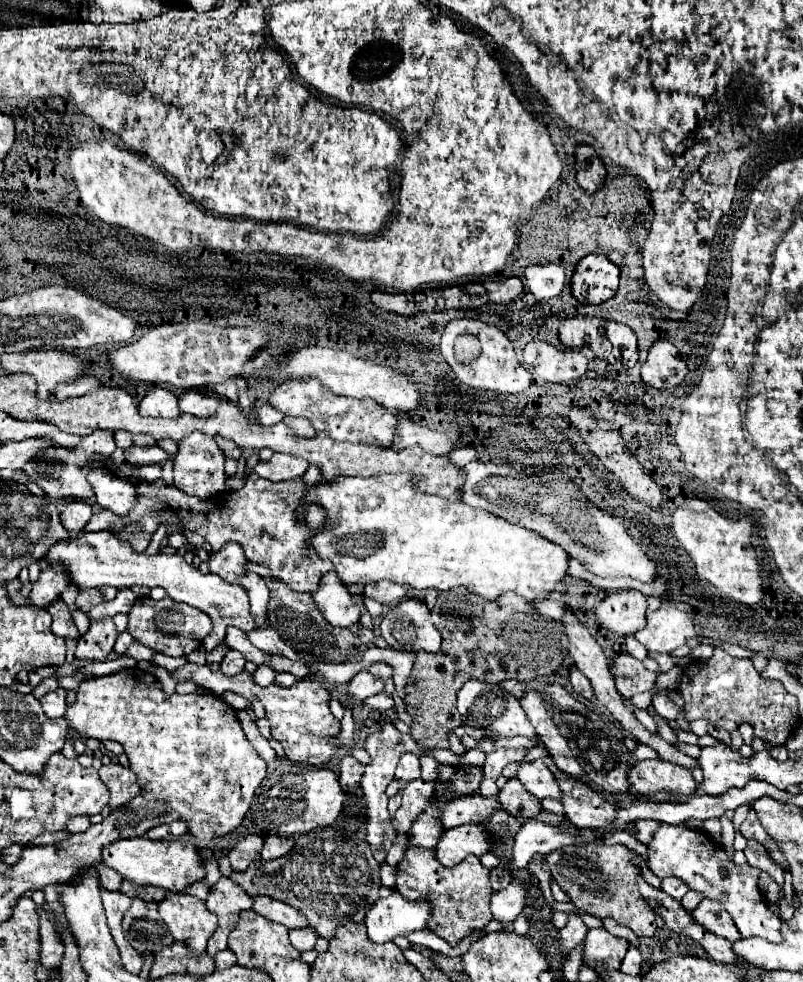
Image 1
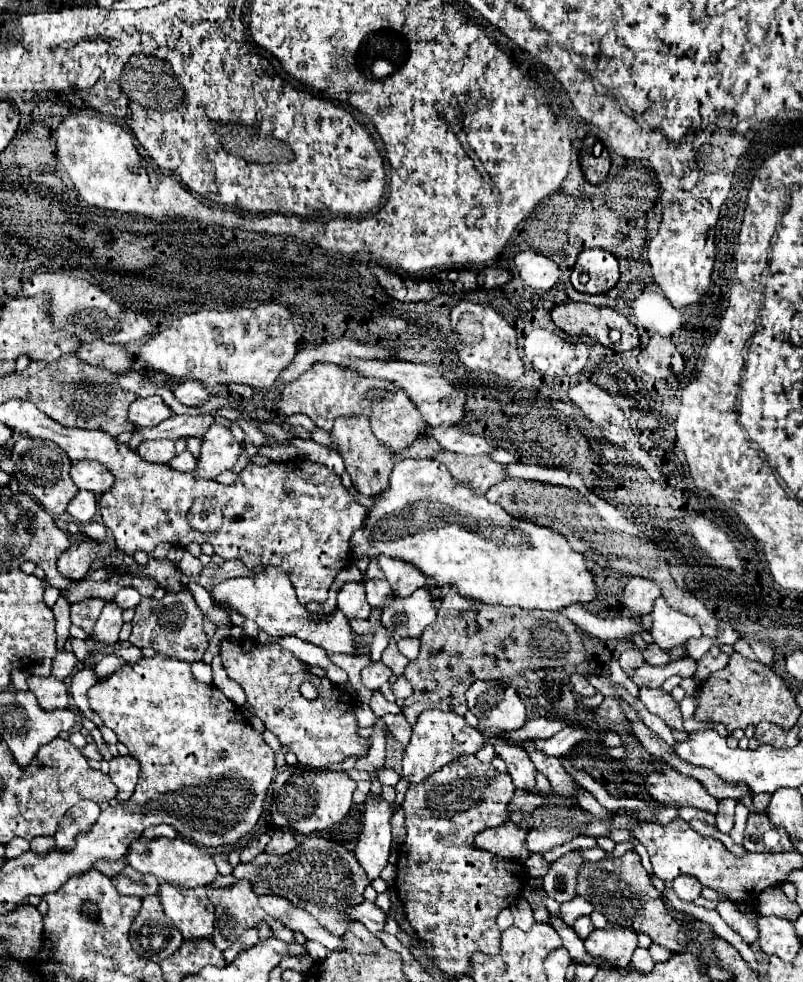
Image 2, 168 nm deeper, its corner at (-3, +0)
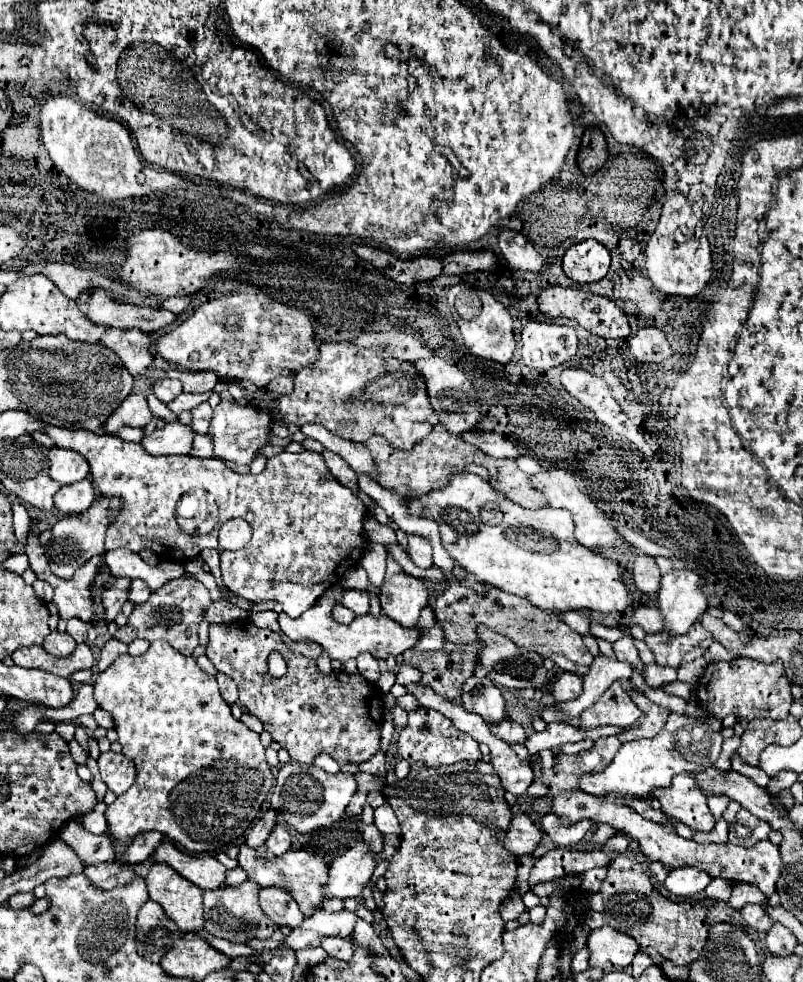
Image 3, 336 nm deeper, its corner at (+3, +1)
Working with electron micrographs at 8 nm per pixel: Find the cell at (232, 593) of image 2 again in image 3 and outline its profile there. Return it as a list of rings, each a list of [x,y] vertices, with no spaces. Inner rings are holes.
[[[332,586],[328,588],[318,602],[312,606],[312,610],[306,610],[300,618],[290,618],[288,614],[280,614],[280,628],[282,632],[290,638],[290,640],[314,640],[318,642],[334,660],[346,662],[350,658],[356,658],[362,652],[370,652],[374,658],[378,660],[386,660],[390,656],[400,656],[406,650],[410,650],[414,646],[414,642],[418,642],[418,626],[412,630],[406,630],[404,626],[398,626],[394,620],[386,618],[386,616],[356,616],[352,624],[338,624],[330,618],[330,610],[332,606],[338,602],[342,592],[342,586]]]

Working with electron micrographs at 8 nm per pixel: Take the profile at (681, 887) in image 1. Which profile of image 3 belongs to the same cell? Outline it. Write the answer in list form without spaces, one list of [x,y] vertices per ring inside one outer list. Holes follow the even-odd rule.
[[[682,866],[678,870],[670,870],[666,878],[666,890],[676,896],[692,896],[702,892],[712,882],[710,874],[694,868],[694,866]]]

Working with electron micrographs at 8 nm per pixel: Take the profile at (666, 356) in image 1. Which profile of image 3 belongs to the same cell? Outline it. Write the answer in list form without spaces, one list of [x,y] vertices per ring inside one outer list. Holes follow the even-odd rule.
[[[640,328],[630,340],[628,350],[640,362],[662,362],[672,356],[670,344],[660,328]]]

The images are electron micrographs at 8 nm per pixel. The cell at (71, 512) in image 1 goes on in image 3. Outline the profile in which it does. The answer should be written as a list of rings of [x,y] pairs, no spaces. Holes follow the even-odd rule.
[[[82,480],[70,486],[62,486],[58,494],[54,494],[54,504],[64,514],[80,514],[88,510],[96,498],[94,484],[90,480]]]

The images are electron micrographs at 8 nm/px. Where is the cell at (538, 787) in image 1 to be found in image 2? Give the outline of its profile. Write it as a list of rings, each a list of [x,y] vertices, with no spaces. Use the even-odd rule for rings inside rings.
[[[488,739],[488,743],[494,745],[496,753],[506,761],[508,773],[514,779],[514,785],[526,791],[532,791],[536,787],[536,767],[528,759],[528,753],[522,749],[522,745],[508,743],[504,739]]]

